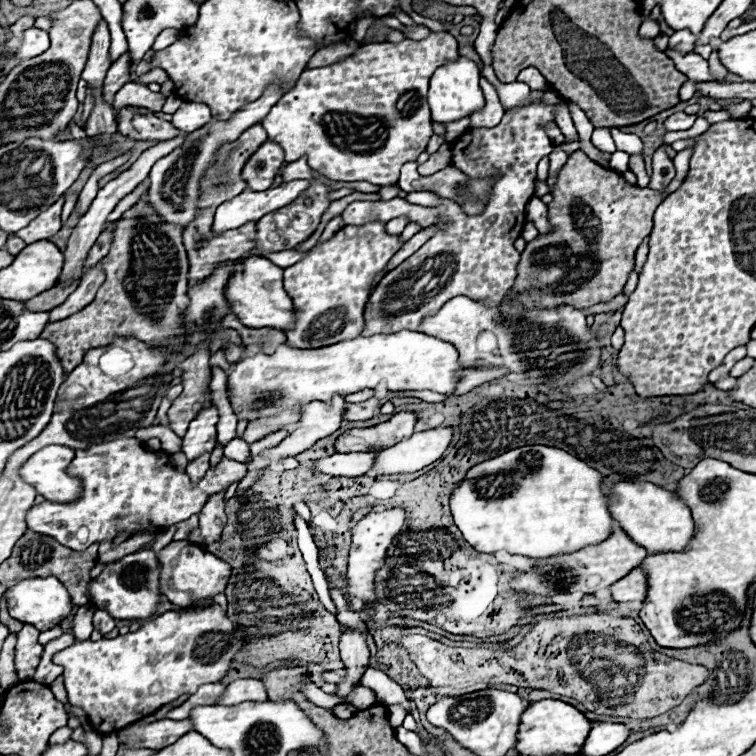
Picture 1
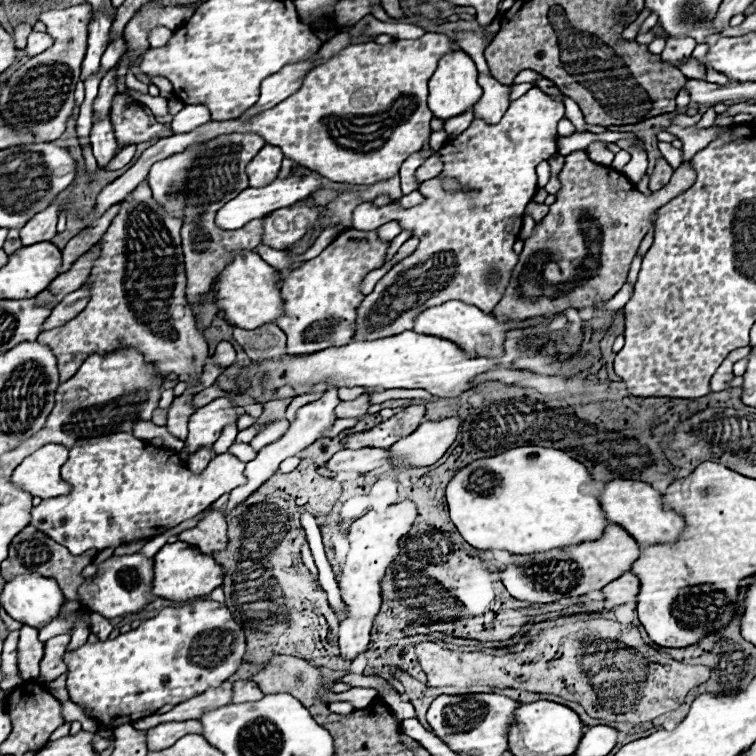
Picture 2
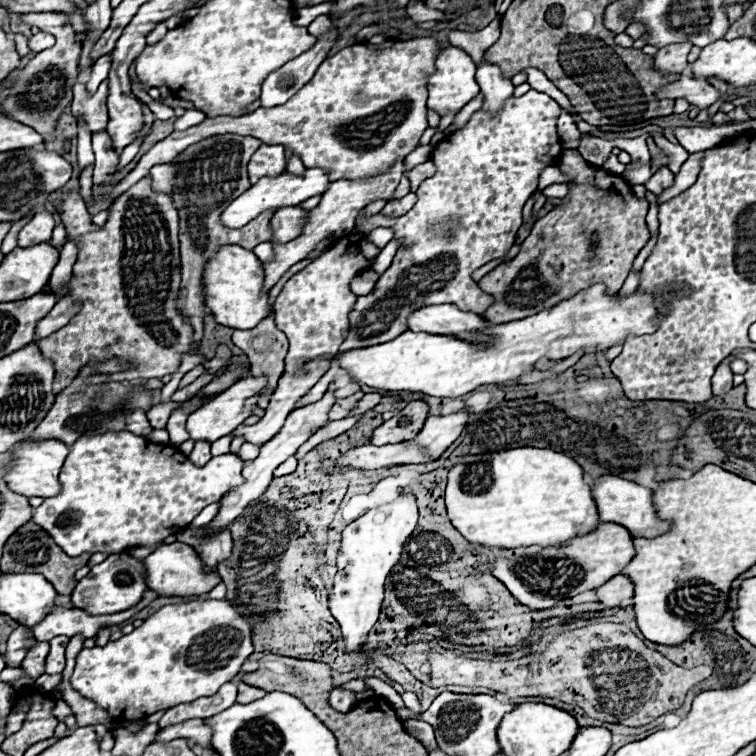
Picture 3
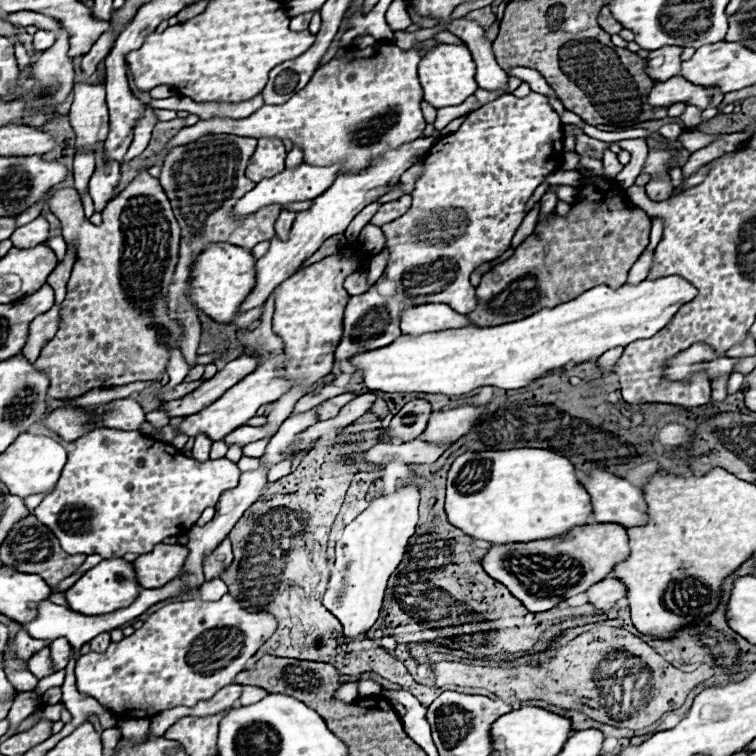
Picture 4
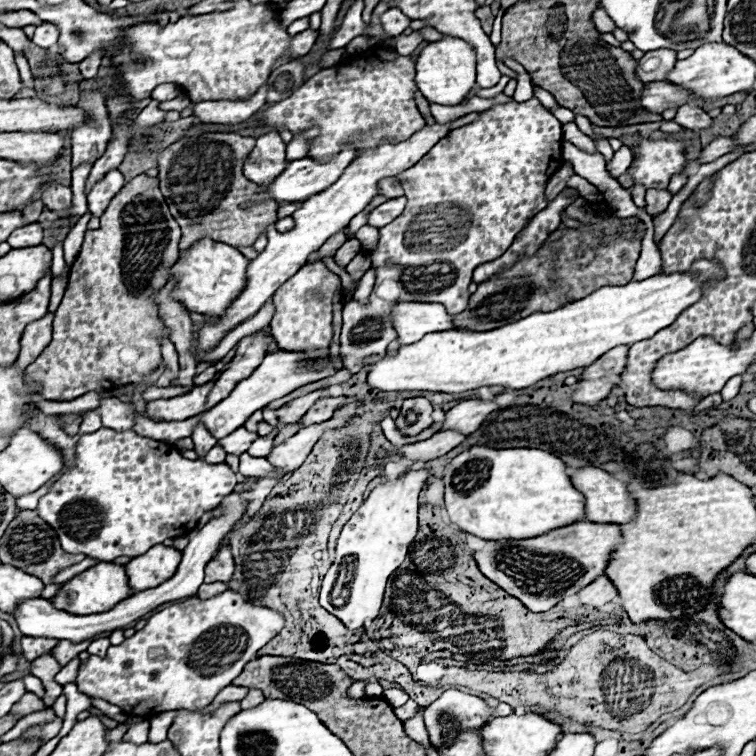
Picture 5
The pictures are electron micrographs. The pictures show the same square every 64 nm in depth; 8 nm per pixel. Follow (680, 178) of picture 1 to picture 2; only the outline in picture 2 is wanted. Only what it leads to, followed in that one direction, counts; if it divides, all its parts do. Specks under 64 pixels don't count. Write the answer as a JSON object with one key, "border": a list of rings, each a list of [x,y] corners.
{"border":[[[672,126],[666,129],[661,129],[661,131],[672,132],[678,136],[678,140],[682,140],[682,164],[688,162],[698,150],[706,148],[716,136],[720,135],[720,132],[716,128],[706,128],[706,130],[698,130],[698,128],[672,128]]]}

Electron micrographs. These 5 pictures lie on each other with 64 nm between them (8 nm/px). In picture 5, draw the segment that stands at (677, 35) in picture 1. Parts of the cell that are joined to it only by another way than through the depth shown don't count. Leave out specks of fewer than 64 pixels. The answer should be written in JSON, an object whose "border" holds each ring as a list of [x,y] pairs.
{"border":[[[670,48],[652,50],[652,52],[646,52],[646,54],[638,60],[636,76],[638,76],[642,82],[664,80],[666,72],[672,70],[674,64],[676,64],[676,50],[670,50]]]}

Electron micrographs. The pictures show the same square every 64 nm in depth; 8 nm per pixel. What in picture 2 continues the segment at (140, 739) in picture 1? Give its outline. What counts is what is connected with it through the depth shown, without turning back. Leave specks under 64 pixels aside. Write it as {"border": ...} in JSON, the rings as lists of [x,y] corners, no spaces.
{"border":[[[198,720],[158,724],[146,730],[146,744],[148,744],[148,750],[166,748],[166,746],[172,746],[180,736],[186,736],[186,734],[202,734],[202,724]]]}

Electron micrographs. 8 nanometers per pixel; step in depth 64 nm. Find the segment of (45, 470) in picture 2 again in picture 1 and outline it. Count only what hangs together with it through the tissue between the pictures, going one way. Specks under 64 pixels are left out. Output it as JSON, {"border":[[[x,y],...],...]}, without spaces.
{"border":[[[52,444],[30,456],[20,474],[46,500],[70,504],[72,500],[78,500],[82,496],[82,484],[66,474],[66,468],[72,460],[72,448]]]}

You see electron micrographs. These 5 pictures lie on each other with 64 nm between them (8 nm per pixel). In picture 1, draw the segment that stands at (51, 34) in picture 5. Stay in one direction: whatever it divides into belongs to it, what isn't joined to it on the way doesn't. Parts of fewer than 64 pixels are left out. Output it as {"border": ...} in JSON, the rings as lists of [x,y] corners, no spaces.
{"border":[[[32,26],[32,28],[24,30],[24,34],[22,34],[22,44],[16,48],[14,58],[18,58],[18,60],[28,60],[28,58],[40,56],[40,52],[46,52],[48,48],[50,48],[48,32]]]}

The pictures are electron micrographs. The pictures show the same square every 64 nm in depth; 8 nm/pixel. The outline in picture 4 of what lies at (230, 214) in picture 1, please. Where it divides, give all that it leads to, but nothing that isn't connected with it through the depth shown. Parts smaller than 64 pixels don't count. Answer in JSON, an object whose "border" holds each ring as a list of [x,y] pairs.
{"border":[[[300,164],[296,170],[284,170],[272,178],[264,178],[256,184],[256,188],[252,188],[248,194],[244,194],[232,208],[232,218],[234,220],[242,220],[244,216],[250,216],[252,212],[258,212],[258,208],[264,208],[268,204],[292,204],[292,202],[304,202],[304,200],[314,200],[316,196],[320,196],[320,192],[324,192],[328,186],[332,186],[334,178],[336,178],[338,166],[328,166],[328,168],[318,168],[318,166],[310,166],[310,164]]]}

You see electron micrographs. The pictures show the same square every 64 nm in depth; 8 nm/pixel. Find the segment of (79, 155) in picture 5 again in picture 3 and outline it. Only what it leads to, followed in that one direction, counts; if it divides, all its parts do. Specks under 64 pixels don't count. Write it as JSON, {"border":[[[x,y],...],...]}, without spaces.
{"border":[[[108,80],[100,84],[96,94],[88,94],[85,84],[80,82],[74,86],[74,102],[72,102],[72,116],[76,120],[80,116],[86,118],[86,124],[92,132],[98,132],[106,128],[108,124],[108,108],[106,108],[106,98],[108,98]]]}

